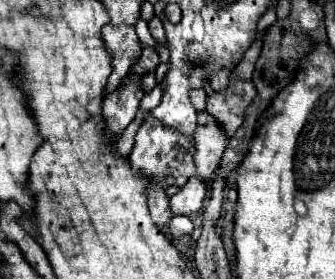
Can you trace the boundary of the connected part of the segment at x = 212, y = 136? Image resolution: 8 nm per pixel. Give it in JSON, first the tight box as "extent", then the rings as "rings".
{"extent":[195,111,227,179],"rings":[[[201,111],[197,115],[197,133],[195,133],[195,165],[197,165],[197,175],[209,179],[209,175],[217,169],[223,151],[227,147],[225,133],[221,133],[221,127],[213,117],[207,115],[207,111]]]}

